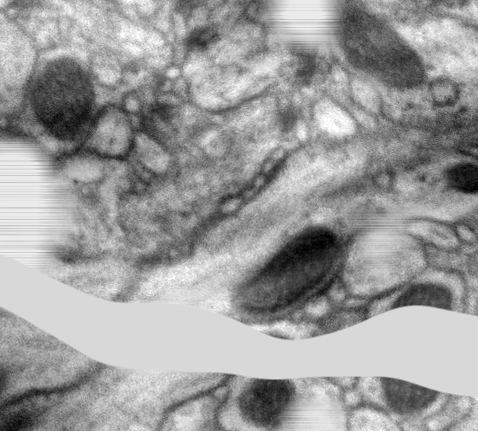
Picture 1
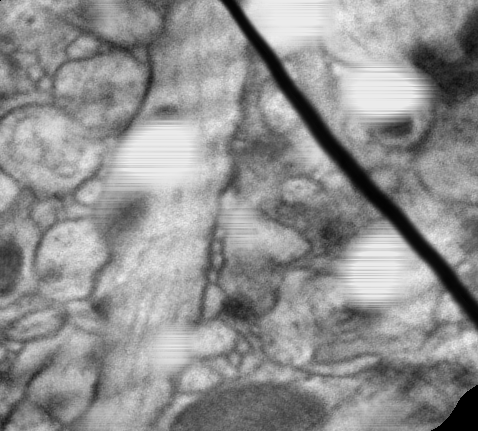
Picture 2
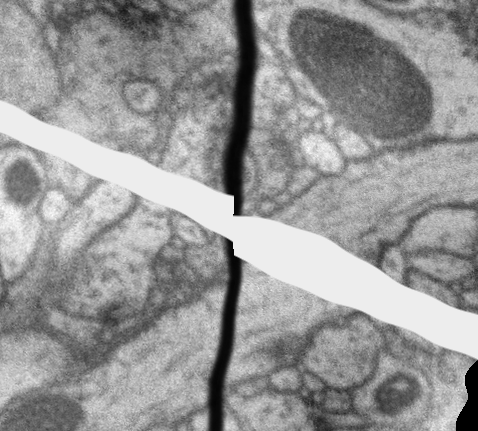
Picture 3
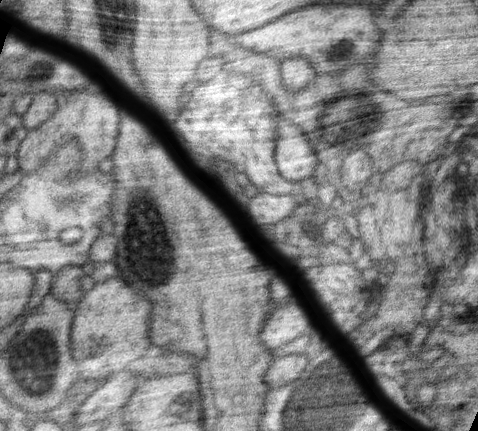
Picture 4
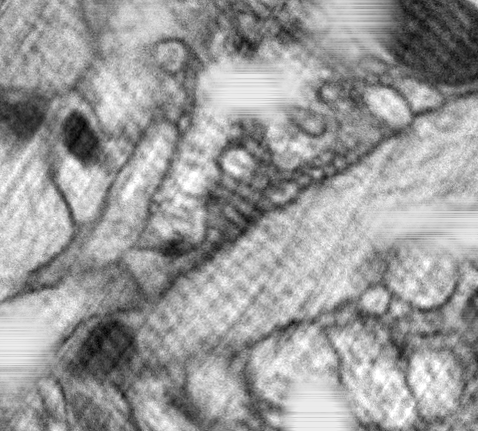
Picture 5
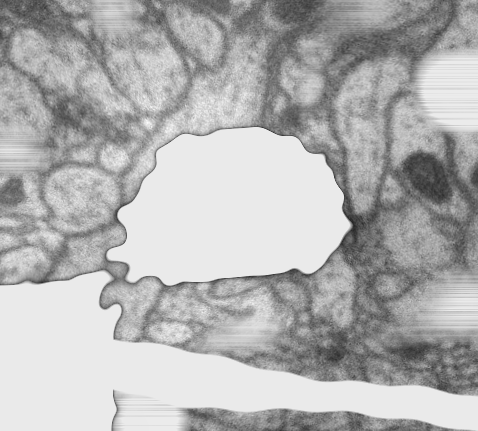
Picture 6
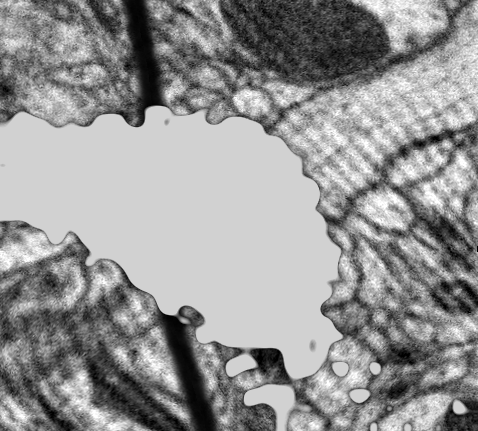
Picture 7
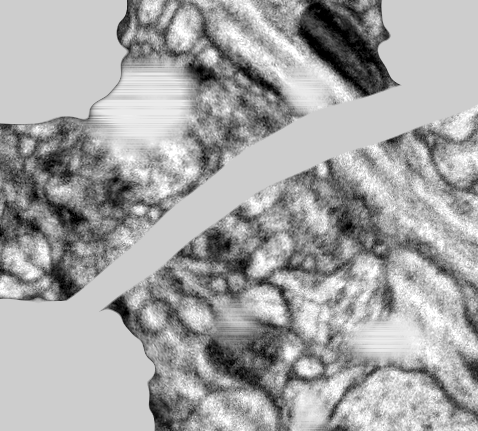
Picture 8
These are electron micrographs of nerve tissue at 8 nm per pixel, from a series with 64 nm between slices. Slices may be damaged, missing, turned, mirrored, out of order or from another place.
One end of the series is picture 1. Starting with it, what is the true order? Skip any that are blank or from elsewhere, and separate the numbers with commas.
1, 8, 4, 2, 3, 5, 6, 7

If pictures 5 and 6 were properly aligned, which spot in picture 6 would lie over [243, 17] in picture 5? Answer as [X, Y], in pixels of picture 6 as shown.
[330, 344]

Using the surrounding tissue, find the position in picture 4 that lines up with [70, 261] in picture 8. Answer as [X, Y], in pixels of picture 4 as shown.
[450, 245]

